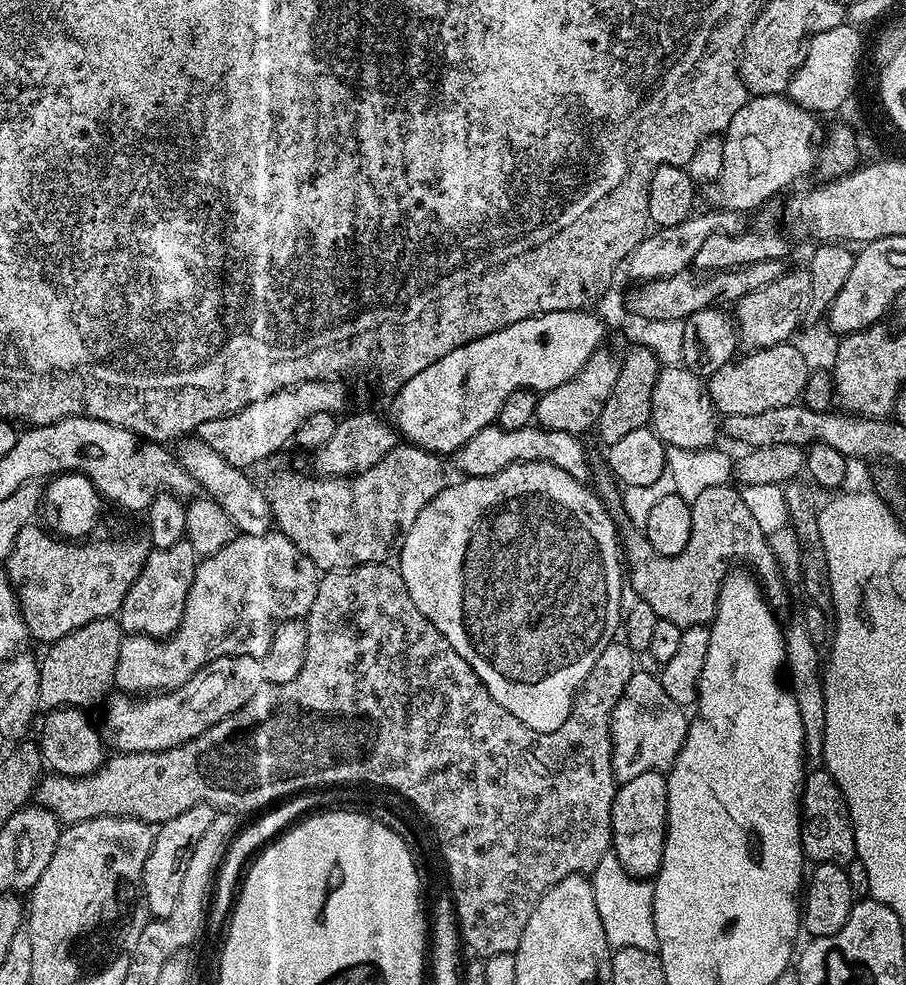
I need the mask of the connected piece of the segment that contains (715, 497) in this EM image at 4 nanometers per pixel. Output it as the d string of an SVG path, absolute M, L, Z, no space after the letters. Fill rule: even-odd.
M731 483L710 486L699 494L692 505L692 529L686 550L677 556L658 556L643 531L631 526L622 532L622 556L626 561L626 572L630 577L630 588L639 599L650 602L654 614L666 622L674 622L679 628L711 625L716 617L716 603L725 576L732 564L748 564L758 577L767 599L779 606L784 600L784 584L780 581L782 565L776 561L776 552L769 537L761 530L749 507L743 502L739 487Z

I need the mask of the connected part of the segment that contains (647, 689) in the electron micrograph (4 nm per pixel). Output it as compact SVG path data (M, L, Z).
M638 670L633 674L626 686L624 696L612 711L612 765L620 784L630 782L630 778L638 778L638 774L667 773L668 769L672 767L672 763L678 758L678 754L682 750L682 742L688 733L690 716L689 713L684 712L687 712L685 705L674 702L674 698L670 698L670 694L666 694L666 690L662 690L659 679L653 673L651 676L644 670Z

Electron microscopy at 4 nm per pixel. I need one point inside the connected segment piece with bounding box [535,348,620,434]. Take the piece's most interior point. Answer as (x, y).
(575, 406)

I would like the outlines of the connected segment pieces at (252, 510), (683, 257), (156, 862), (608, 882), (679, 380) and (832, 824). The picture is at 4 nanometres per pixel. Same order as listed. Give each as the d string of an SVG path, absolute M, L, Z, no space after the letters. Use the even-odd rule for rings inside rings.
M188 438L183 444L184 449L178 452L180 465L194 478L203 495L218 502L218 506L226 510L226 515L230 518L230 522L234 522L237 533L261 536L273 531L274 521L268 497L261 489L260 492L256 489L255 482L248 477L249 473L245 469L230 466L226 458L210 450L201 440Z
M707 210L701 214L694 214L686 222L673 228L661 228L645 236L644 241L628 255L626 269L636 282L656 279L666 279L687 269L692 264L694 254L702 247L702 242L710 238L715 232L731 232L733 234L745 227L745 217L739 212L725 212L723 210Z
M195 804L190 810L182 810L178 818L170 818L155 829L152 838L150 858L146 858L146 866L140 875L142 881L142 900L148 903L148 916L161 920L174 911L174 902L178 899L178 889L182 886L182 873L186 871L186 862L190 862L190 854L194 854L194 846L198 846L202 834L214 822L217 809L208 804Z
M614 854L606 855L590 874L594 902L598 902L598 916L602 918L602 928L613 949L637 948L647 952L658 949L658 930L654 930L654 906L652 905L653 885L647 879L632 876L618 862Z
M683 366L661 367L658 382L654 382L650 427L667 447L684 447L690 451L711 449L717 443L718 413L708 397L705 381Z
M823 766L817 768L817 772L809 771L804 778L800 798L800 841L804 847L805 857L813 865L847 866L856 859L856 839L854 838L852 815L838 782L834 782L827 768Z

